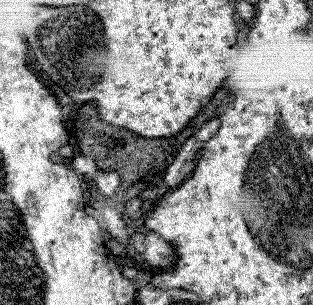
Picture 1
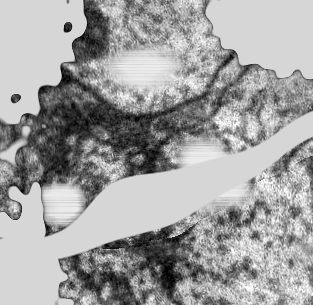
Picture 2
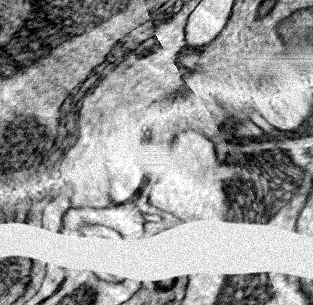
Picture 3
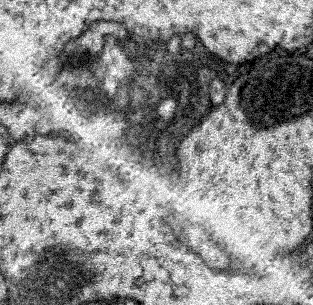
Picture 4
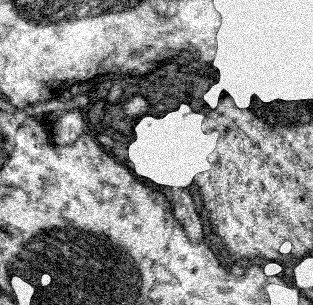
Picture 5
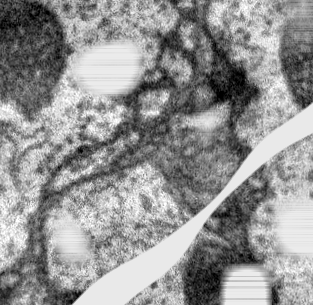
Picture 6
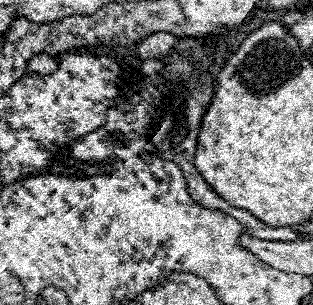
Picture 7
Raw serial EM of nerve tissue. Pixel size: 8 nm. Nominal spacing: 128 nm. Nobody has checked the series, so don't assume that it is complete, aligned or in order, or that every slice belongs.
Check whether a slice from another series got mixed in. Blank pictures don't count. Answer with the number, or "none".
3

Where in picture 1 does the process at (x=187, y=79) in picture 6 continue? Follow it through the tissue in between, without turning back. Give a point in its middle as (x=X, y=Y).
(x=160, y=254)

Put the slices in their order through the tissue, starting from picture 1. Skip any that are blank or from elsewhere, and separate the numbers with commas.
1, 5, 6, 4, 2, 7

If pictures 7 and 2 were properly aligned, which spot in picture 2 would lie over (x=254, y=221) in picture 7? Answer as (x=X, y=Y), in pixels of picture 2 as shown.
(x=230, y=69)

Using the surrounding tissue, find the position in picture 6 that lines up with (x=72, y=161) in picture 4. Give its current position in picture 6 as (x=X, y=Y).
(x=148, y=45)

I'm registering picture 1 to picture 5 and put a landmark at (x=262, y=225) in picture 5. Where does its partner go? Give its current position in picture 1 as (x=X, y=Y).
(x=201, y=39)

